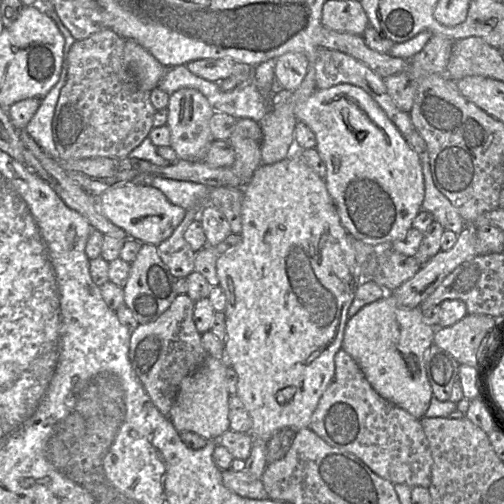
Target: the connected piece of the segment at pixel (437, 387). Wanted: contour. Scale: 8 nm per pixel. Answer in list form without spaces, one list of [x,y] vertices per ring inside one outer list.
[[[432,344],[425,352],[425,367],[433,395],[449,401],[454,382],[458,379],[459,362],[447,351]]]

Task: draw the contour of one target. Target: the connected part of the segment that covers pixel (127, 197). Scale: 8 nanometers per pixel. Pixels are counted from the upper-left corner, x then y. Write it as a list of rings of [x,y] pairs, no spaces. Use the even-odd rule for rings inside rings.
[[[129,182],[103,192],[97,200],[101,212],[108,220],[125,231],[128,237],[142,244],[158,246],[171,236],[186,214],[184,208],[172,204],[159,189],[151,185],[140,186]]]

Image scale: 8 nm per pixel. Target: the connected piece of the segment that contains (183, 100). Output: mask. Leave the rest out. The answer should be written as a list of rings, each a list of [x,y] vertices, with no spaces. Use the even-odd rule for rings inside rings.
[[[181,88],[169,96],[166,125],[170,129],[170,147],[178,159],[191,162],[204,162],[210,144],[214,141],[209,122],[216,111],[207,98],[194,88]]]

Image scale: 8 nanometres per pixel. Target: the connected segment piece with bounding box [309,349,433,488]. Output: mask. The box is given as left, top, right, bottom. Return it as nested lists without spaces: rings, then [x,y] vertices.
[[[343,349],[335,355],[334,378],[311,416],[309,429],[330,446],[354,454],[393,484],[430,486],[433,458],[420,420],[381,397]]]

